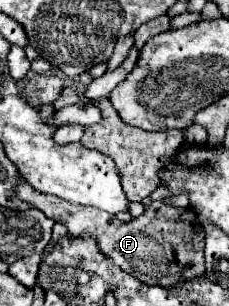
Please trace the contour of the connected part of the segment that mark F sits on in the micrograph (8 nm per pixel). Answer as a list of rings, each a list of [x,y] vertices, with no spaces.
[[[27,181],[19,183],[17,195],[23,201],[31,203],[35,209],[43,211],[47,217],[55,219],[55,223],[63,223],[69,235],[73,237],[91,235],[97,241],[99,249],[103,249],[103,253],[111,257],[115,265],[119,265],[125,273],[137,277],[147,285],[175,287],[175,283],[199,279],[205,275],[205,259],[203,259],[205,235],[197,215],[191,209],[179,209],[165,205],[161,201],[153,201],[141,217],[123,223],[117,217],[111,217],[95,207],[91,209],[85,205],[67,203],[65,199],[59,199],[55,195],[43,195],[35,191]]]

